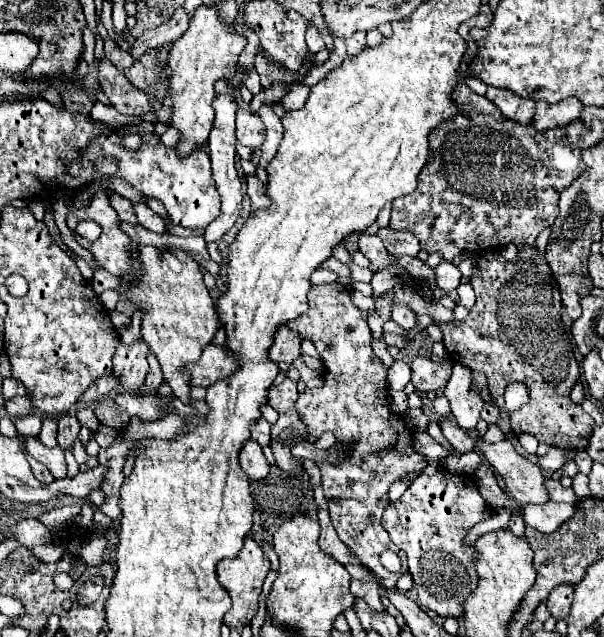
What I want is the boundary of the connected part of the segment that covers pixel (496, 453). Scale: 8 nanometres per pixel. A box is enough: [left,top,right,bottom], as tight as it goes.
[476,440,548,504]

